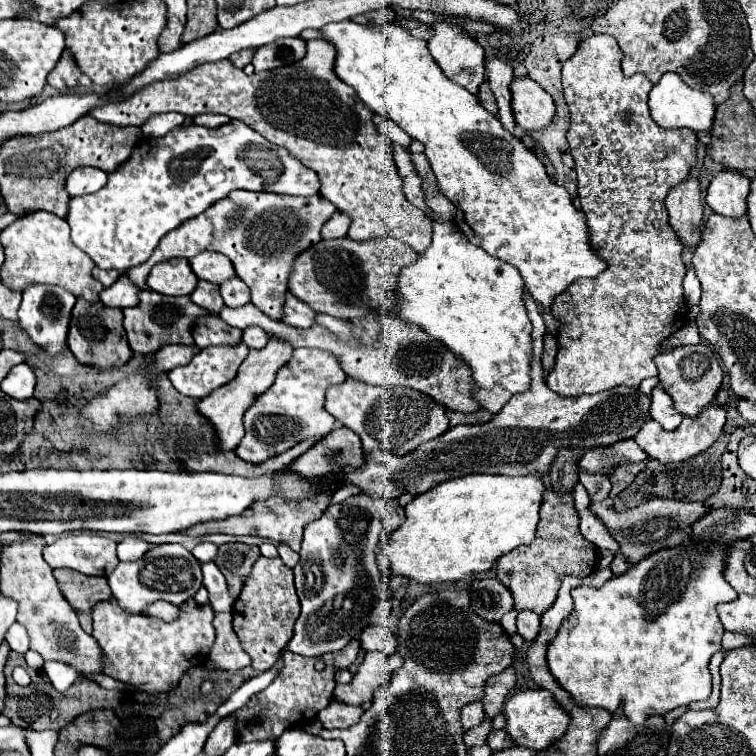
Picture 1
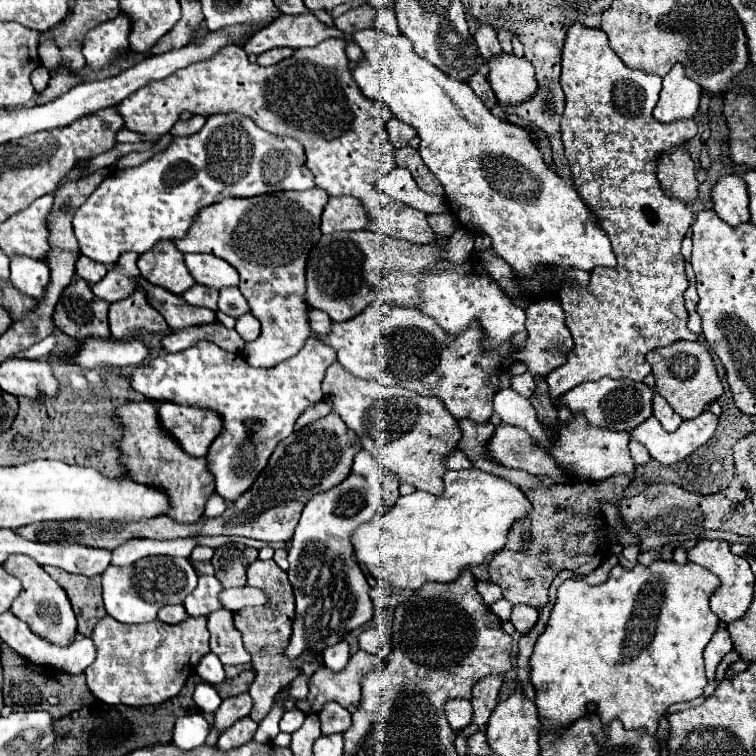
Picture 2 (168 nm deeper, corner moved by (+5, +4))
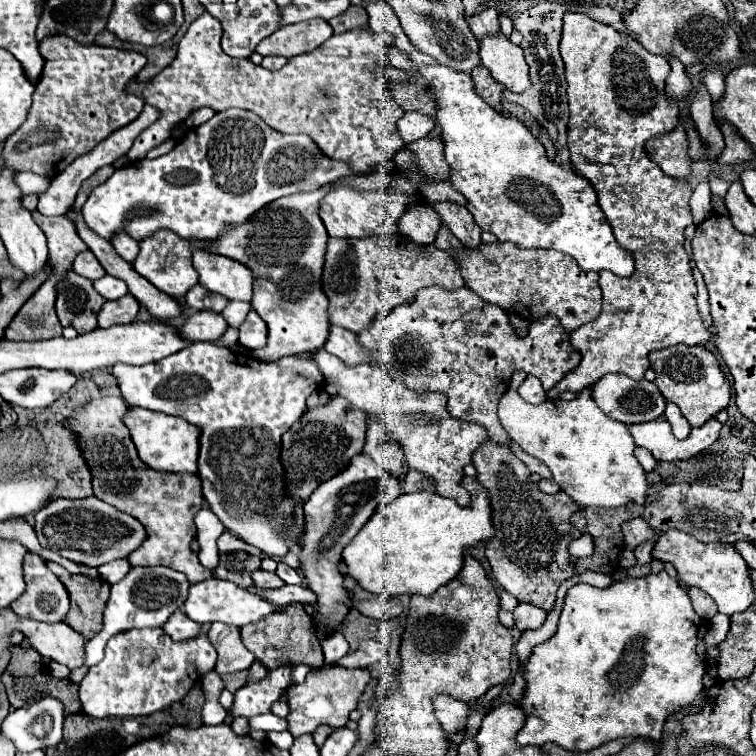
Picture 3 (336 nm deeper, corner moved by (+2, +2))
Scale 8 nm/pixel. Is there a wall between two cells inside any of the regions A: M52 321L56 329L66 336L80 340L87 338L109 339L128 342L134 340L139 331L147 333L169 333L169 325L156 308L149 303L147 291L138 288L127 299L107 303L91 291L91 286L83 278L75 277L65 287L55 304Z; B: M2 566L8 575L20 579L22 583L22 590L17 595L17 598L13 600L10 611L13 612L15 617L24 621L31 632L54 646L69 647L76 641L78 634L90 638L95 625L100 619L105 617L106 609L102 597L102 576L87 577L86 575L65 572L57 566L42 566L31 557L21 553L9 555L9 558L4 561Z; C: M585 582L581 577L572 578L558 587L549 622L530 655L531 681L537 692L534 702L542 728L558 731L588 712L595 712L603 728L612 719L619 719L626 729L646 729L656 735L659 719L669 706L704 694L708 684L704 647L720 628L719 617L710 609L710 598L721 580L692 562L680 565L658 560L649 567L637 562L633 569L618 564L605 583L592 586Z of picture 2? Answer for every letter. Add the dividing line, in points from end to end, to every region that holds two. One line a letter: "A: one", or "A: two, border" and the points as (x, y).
A: two, border (110, 303), (107, 316), (108, 327), (112, 337)
B: two, border (43, 566), (42, 568), (66, 594), (76, 618), (76, 630), (78, 633)
C: one

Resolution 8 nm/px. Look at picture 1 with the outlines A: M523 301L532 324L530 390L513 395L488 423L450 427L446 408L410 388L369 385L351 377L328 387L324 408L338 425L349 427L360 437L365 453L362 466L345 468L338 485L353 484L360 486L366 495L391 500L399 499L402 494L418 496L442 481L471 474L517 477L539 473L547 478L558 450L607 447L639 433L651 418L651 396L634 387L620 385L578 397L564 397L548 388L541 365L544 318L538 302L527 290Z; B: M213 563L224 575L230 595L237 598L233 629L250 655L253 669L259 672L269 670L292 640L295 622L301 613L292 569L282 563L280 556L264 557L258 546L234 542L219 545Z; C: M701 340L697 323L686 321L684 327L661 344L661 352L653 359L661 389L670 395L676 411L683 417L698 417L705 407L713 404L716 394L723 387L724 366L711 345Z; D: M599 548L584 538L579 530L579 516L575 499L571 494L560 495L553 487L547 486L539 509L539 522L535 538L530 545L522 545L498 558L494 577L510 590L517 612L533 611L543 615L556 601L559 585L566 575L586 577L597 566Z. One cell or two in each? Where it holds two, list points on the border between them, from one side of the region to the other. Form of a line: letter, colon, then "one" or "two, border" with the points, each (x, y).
A: two, border (450, 427), (444, 433), (426, 440), (407, 454), (396, 455), (380, 449), (365, 454)
B: two, border (261, 556), (251, 567), (237, 597)
C: two, border (700, 342), (675, 346), (661, 352)
D: one

